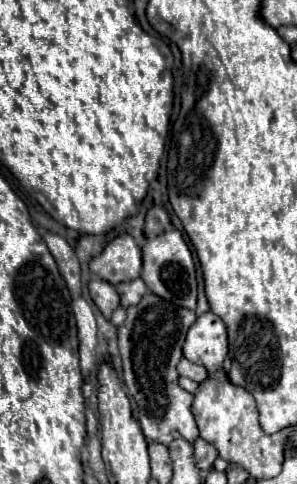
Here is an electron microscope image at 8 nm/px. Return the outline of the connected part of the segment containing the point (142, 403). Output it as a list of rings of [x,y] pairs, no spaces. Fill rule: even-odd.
[[[146,294],[140,304],[130,306],[124,326],[118,328],[118,346],[124,360],[124,380],[138,410],[138,420],[148,442],[160,442],[170,448],[174,434],[194,444],[198,436],[196,420],[190,412],[192,394],[178,388],[176,364],[182,356],[182,344],[196,314],[162,300],[156,294]]]

